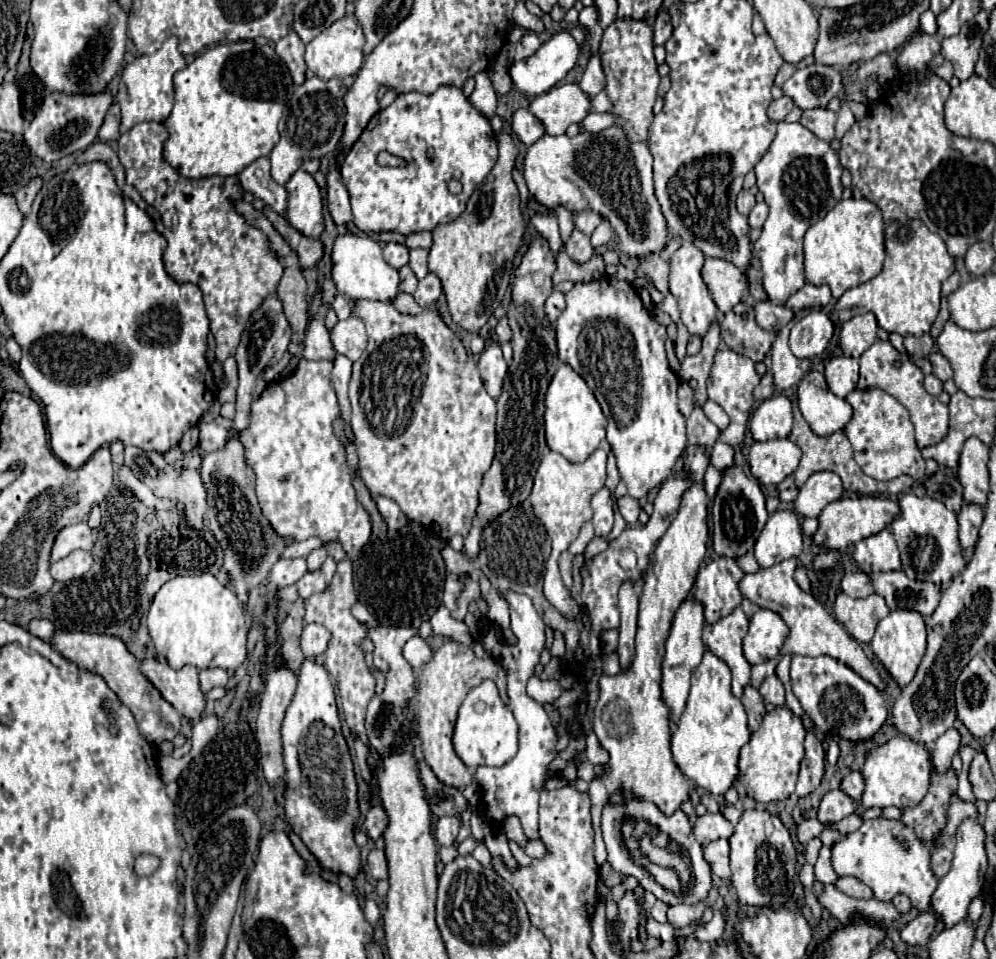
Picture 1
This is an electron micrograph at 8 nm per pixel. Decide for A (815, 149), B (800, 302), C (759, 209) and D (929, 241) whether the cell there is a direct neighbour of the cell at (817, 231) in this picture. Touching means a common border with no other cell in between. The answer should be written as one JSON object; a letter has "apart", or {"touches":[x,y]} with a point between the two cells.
{"A":{"touches":[804,236]},"B":{"touches":[822,284]},"C":"apart","D":{"touches":[875,275]}}

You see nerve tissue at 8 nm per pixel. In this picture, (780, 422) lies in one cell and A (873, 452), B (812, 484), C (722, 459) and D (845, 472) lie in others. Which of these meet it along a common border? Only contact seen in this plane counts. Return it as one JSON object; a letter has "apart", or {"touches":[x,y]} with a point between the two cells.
{"A":"apart","B":"apart","C":"apart","D":{"touches":[793,418]}}

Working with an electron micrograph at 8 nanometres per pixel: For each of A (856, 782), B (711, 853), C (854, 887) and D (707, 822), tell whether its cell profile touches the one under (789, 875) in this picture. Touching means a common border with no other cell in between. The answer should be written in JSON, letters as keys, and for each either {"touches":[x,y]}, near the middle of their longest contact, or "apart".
{"A":"apart","B":{"touches":[729,860]},"C":"apart","D":{"touches":[732,834]}}

